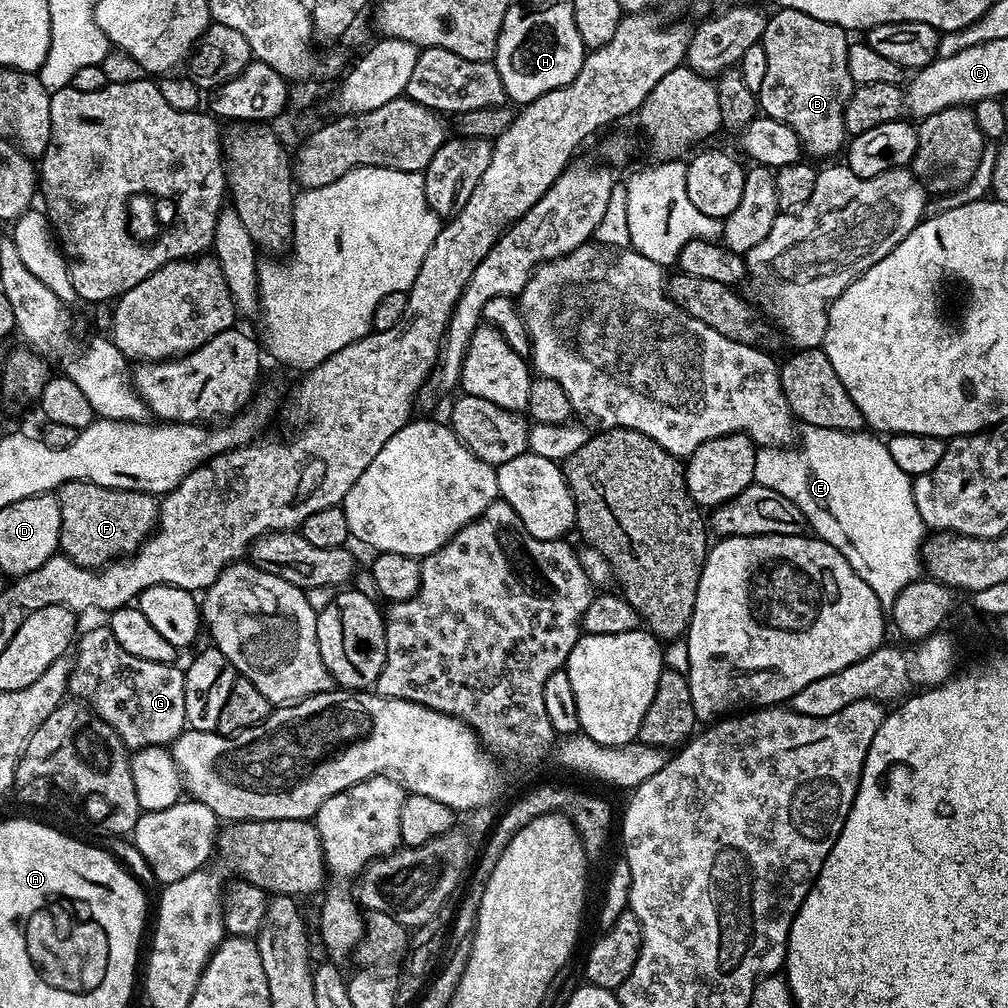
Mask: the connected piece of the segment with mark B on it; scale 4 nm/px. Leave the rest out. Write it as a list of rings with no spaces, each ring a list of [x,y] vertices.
[[[780,8],[776,13],[768,16],[768,25],[764,28],[763,46],[766,50],[766,78],[762,78],[762,86],[758,93],[758,108],[761,113],[770,118],[774,118],[778,122],[788,124],[796,131],[800,139],[803,151],[808,152],[812,156],[832,156],[836,151],[843,149],[846,144],[846,133],[844,131],[844,107],[846,102],[852,96],[853,82],[850,78],[850,70],[848,69],[848,46],[850,43],[849,33],[845,29],[840,28],[837,24],[830,22],[822,22],[818,18],[810,18],[810,14],[802,14],[802,10],[794,10],[793,8]]]

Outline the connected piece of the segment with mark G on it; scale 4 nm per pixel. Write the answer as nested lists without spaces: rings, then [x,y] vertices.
[[[106,626],[92,628],[83,636],[84,633],[74,648],[69,693],[94,709],[120,735],[125,748],[163,748],[186,731],[183,667],[134,658],[134,654],[122,650],[118,638]]]

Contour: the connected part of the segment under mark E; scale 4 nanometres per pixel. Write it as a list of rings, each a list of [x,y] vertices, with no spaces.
[[[807,426],[803,431],[804,433],[801,436],[799,433],[798,443],[795,446],[764,446],[757,451],[756,461],[754,462],[755,483],[766,486],[766,490],[774,490],[778,494],[782,494],[782,498],[790,498],[790,502],[794,502],[794,506],[798,506],[798,510],[802,510],[802,514],[808,520],[808,528],[819,539],[824,540],[830,546],[834,546],[834,550],[838,550],[838,554],[842,554],[842,558],[846,558],[846,562],[850,562],[850,566],[854,566],[858,578],[862,578],[862,582],[866,582],[866,586],[870,586],[870,590],[874,590],[880,604],[891,606],[898,598],[898,594],[902,594],[902,590],[907,584],[921,579],[922,576],[922,541],[925,539],[926,529],[918,514],[918,506],[914,506],[913,477],[907,476],[895,464],[894,458],[890,458],[887,443],[871,431],[843,432],[822,426]]]

